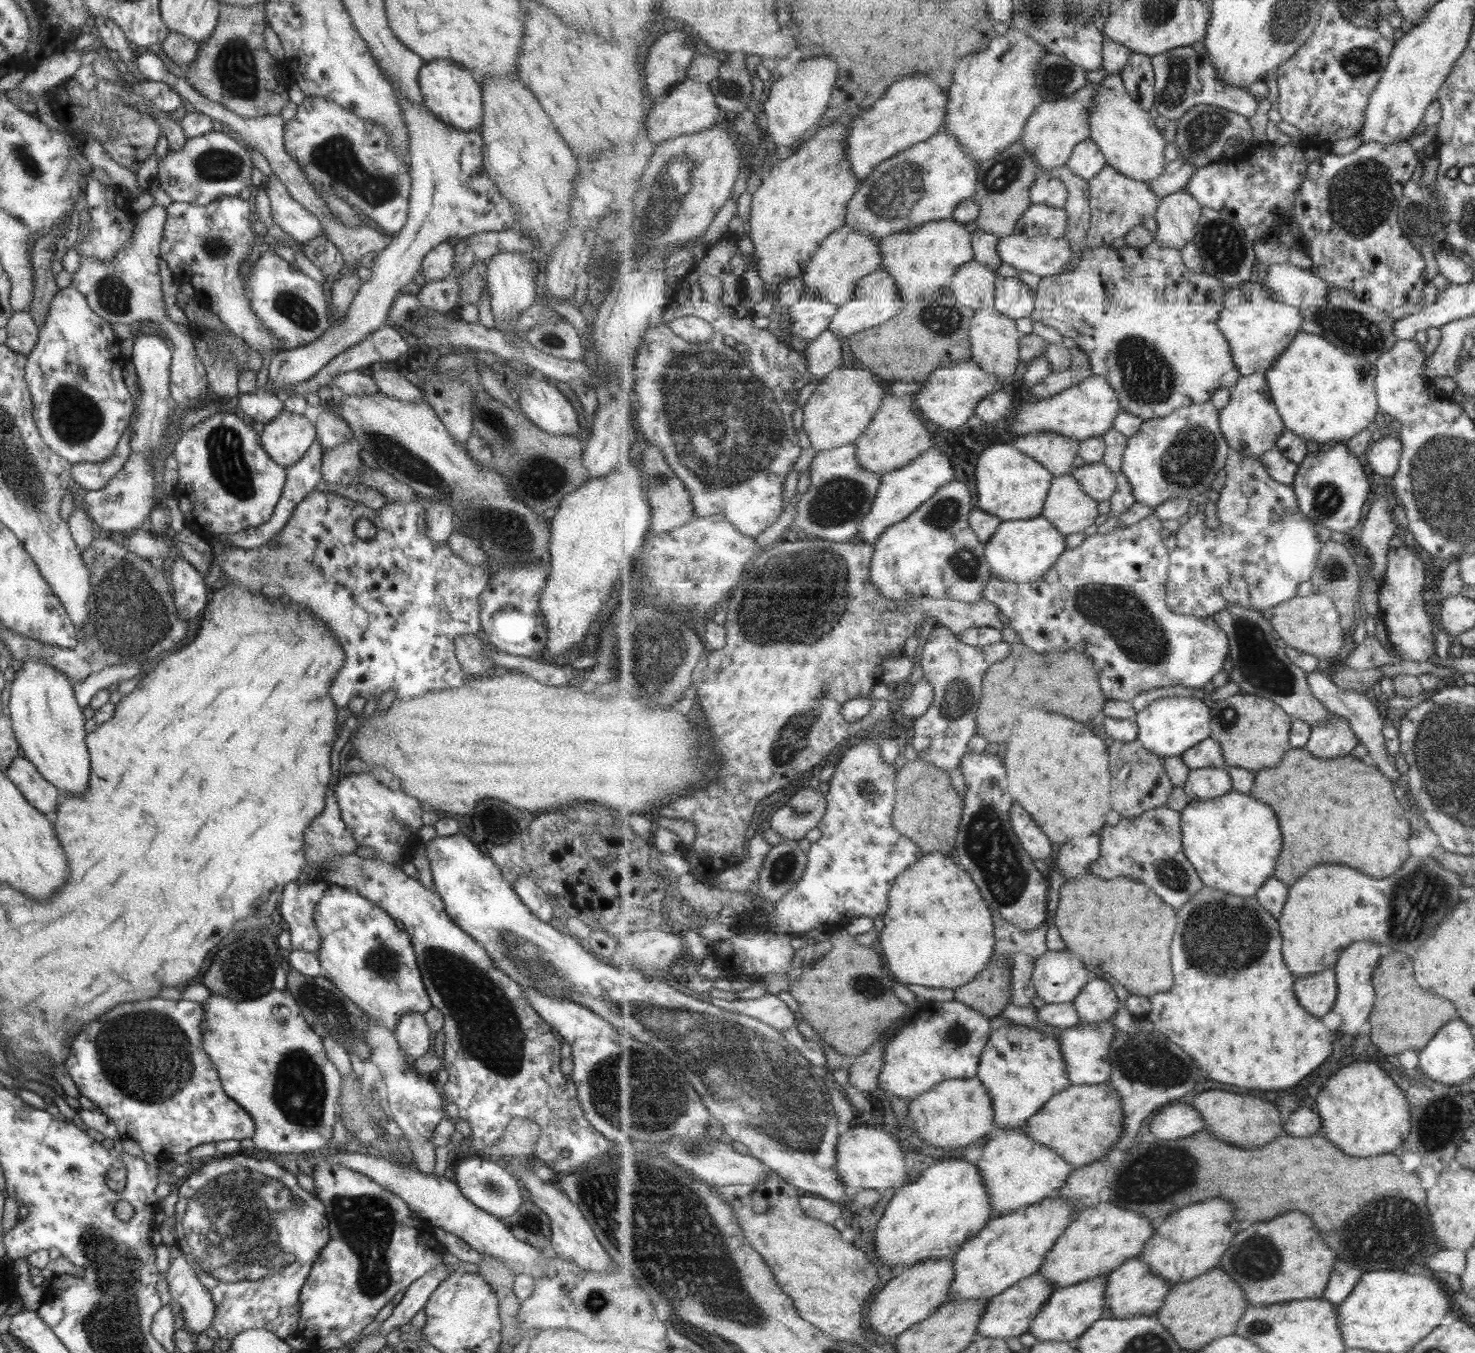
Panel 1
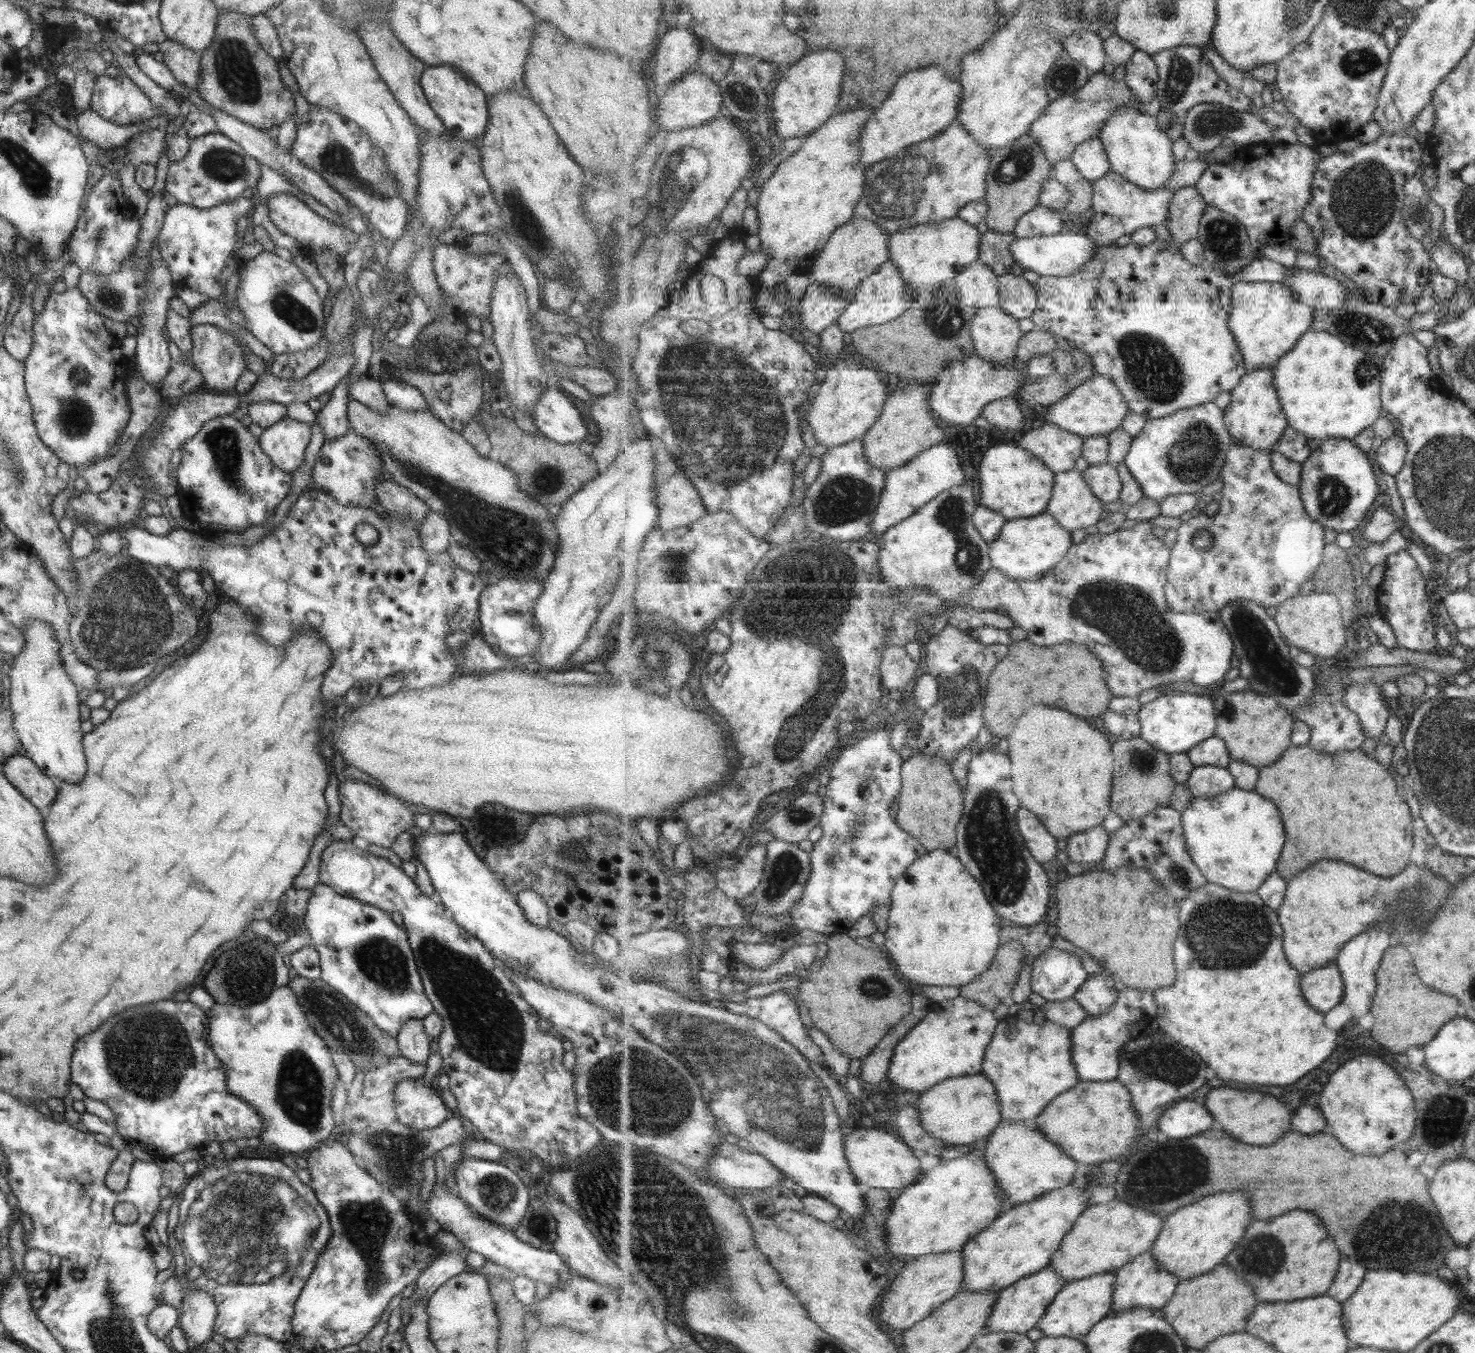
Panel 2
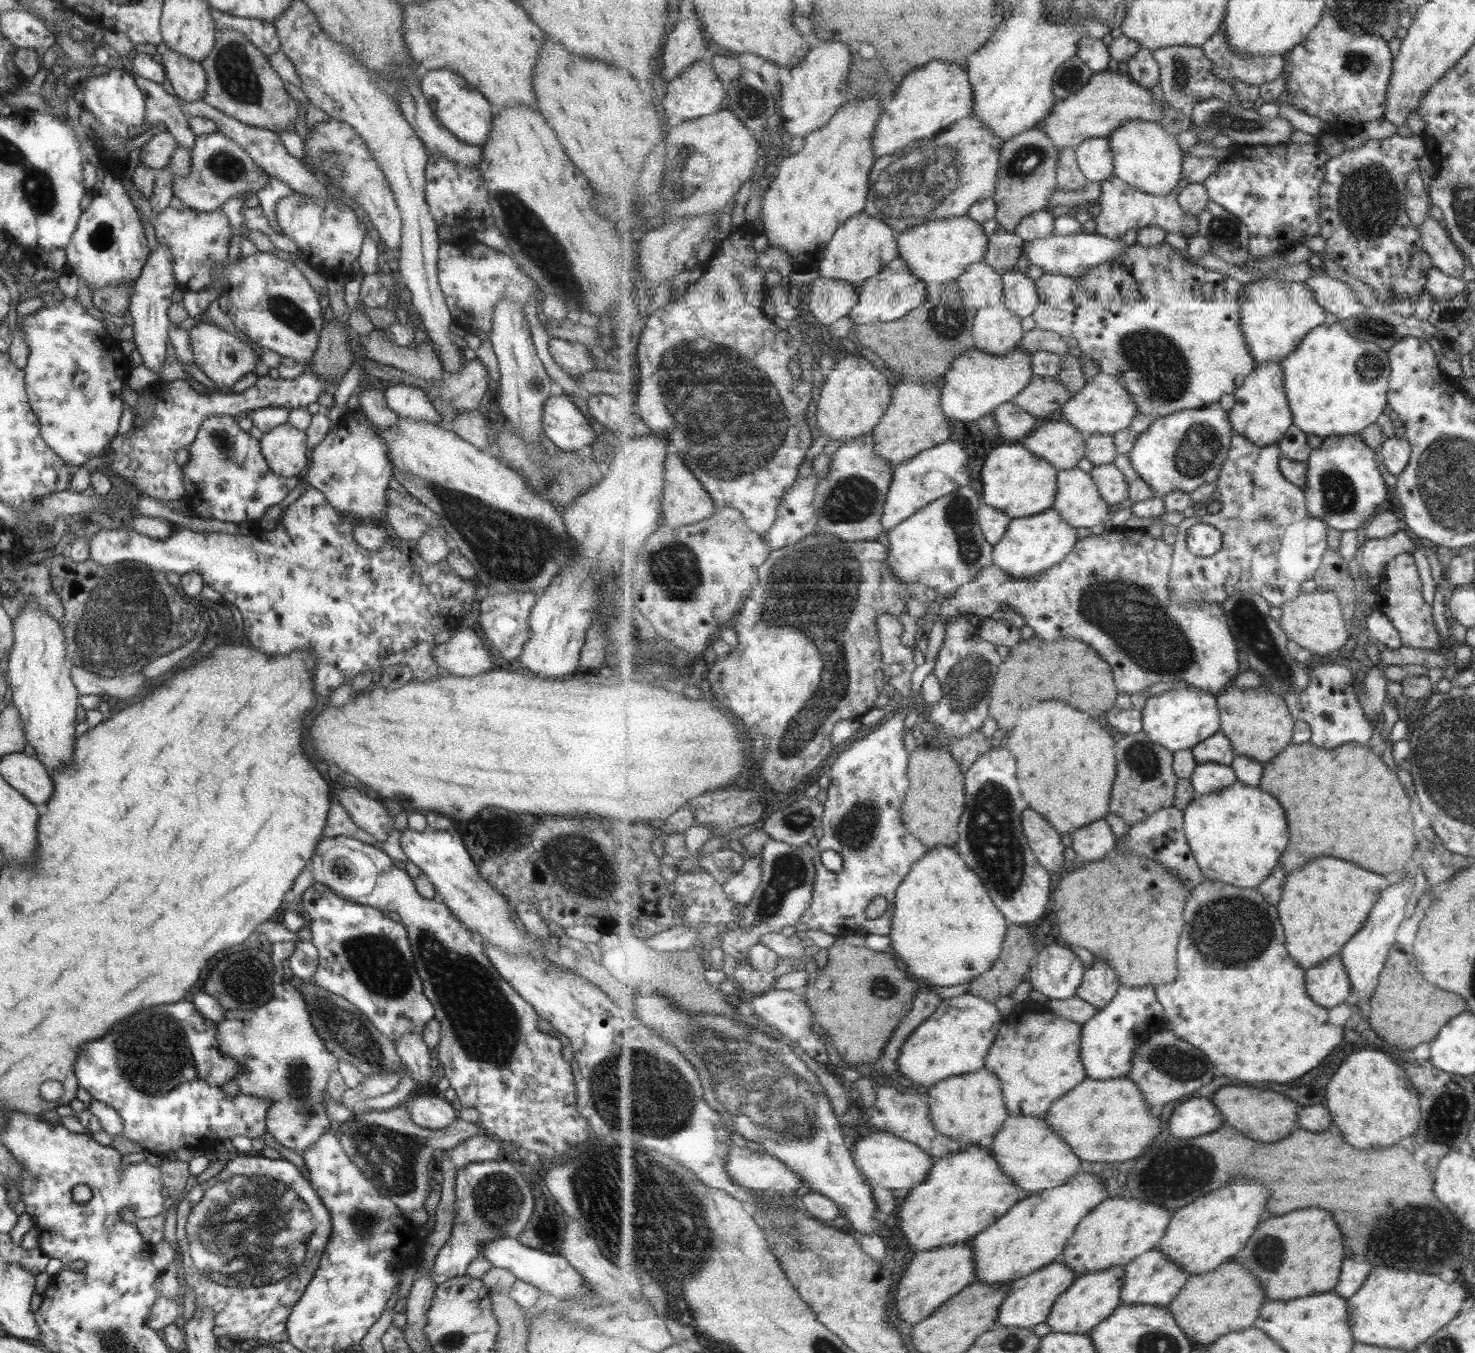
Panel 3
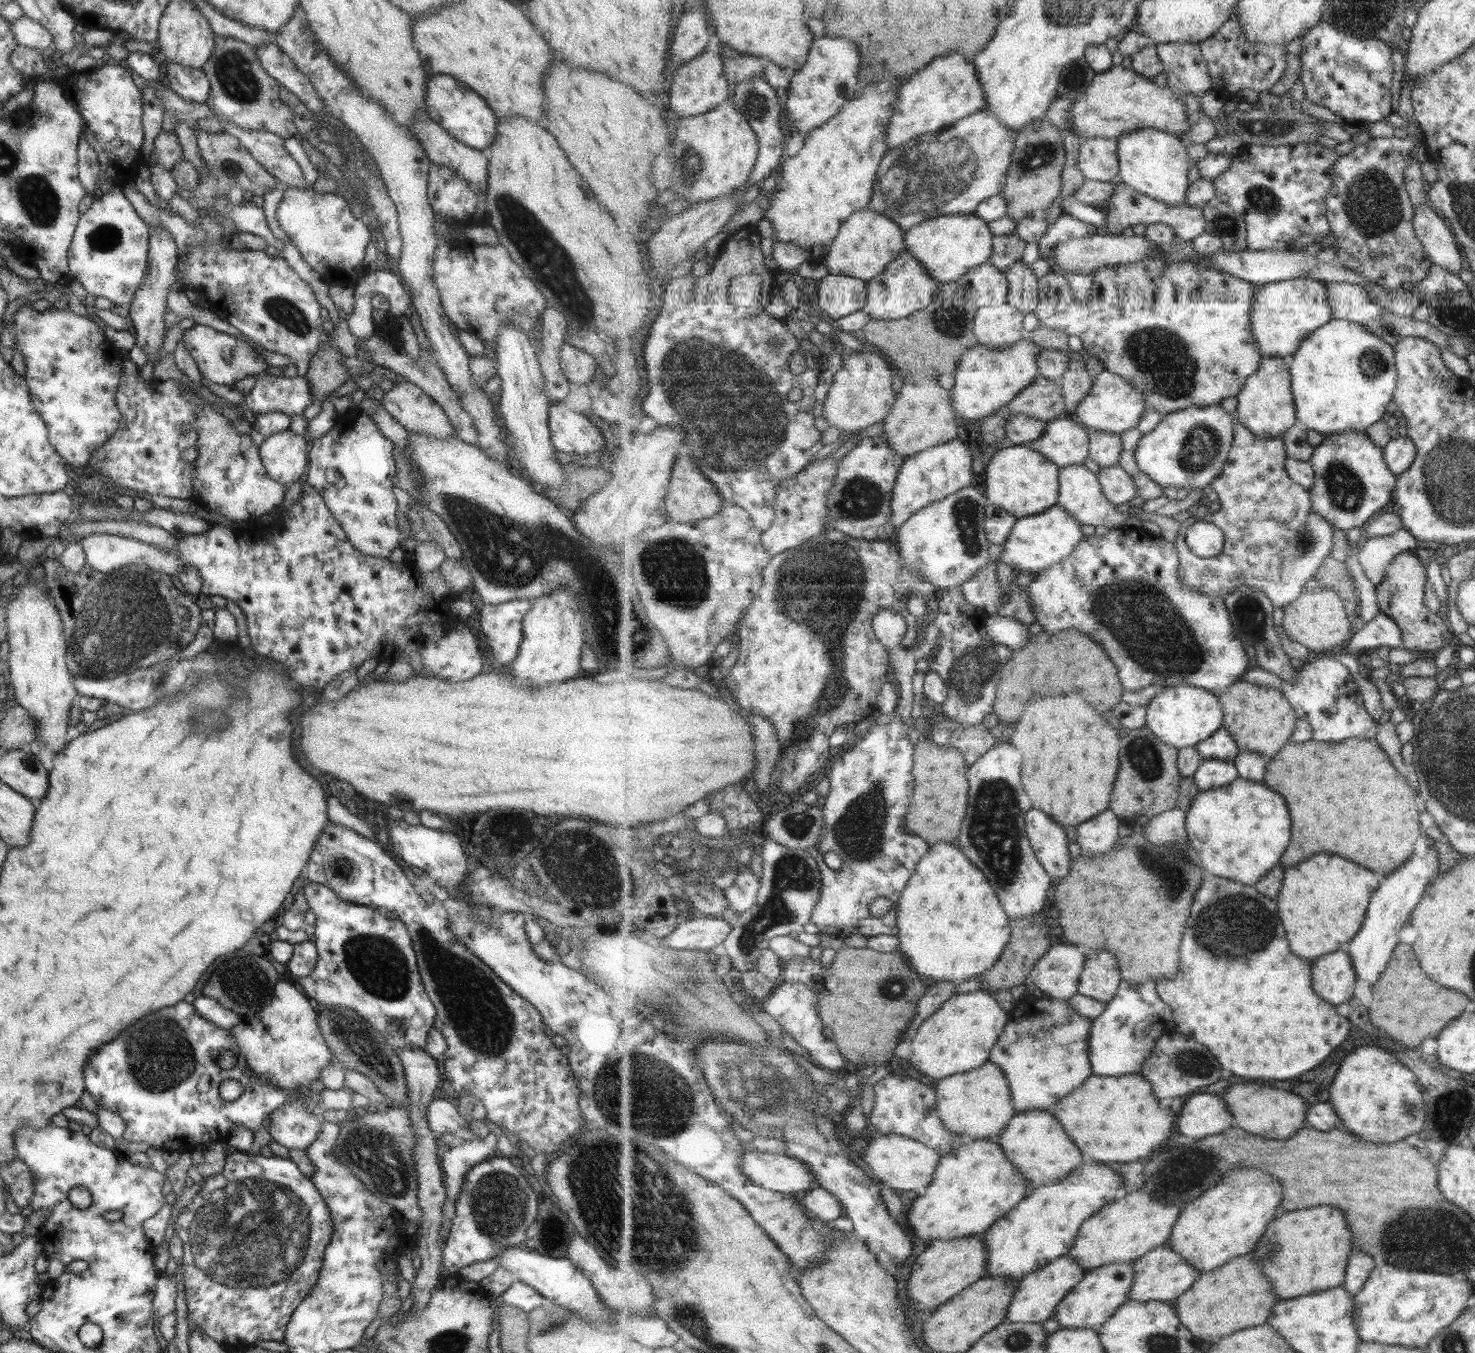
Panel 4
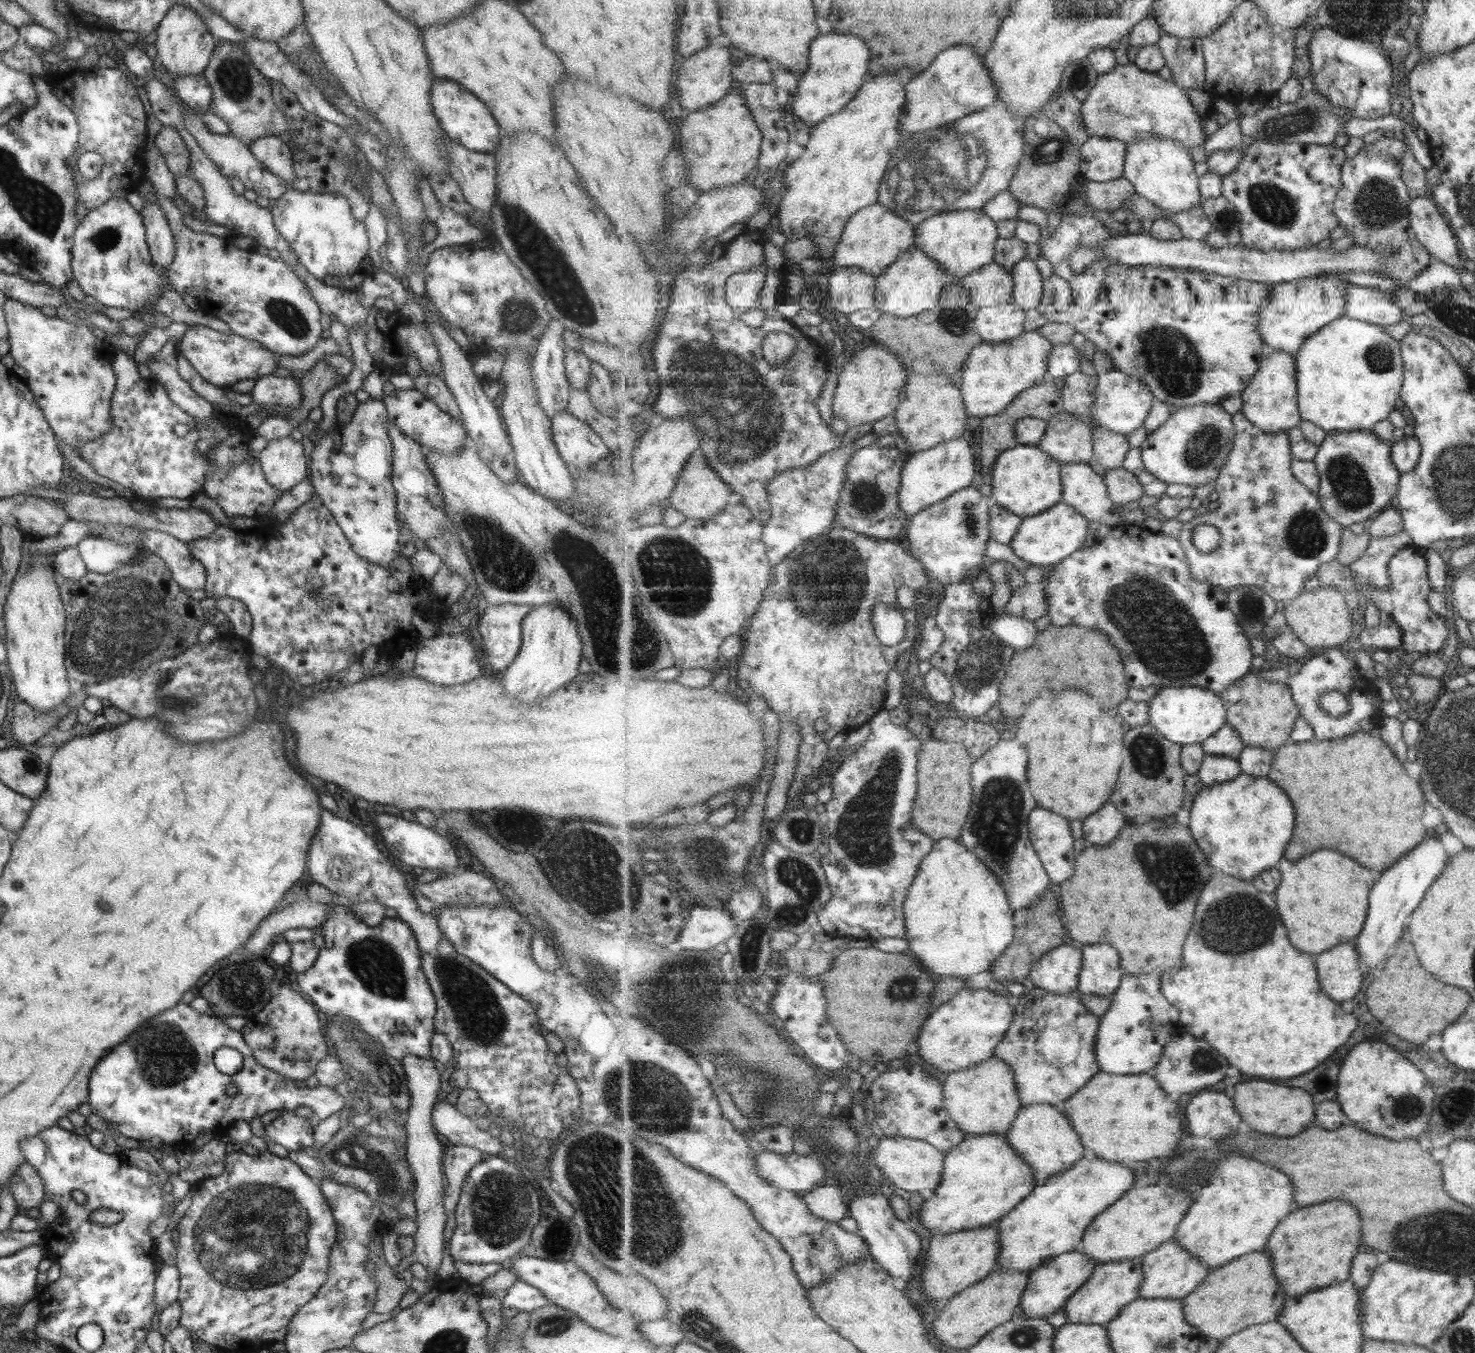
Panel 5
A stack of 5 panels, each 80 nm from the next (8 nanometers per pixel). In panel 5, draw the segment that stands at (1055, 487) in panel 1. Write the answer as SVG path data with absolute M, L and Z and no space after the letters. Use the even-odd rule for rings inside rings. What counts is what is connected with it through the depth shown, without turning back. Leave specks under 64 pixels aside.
M1087 463L1062 464L1062 502L1074 506L1087 520L1111 528L1120 527L1121 514L1111 500L1104 476L1099 476Z

